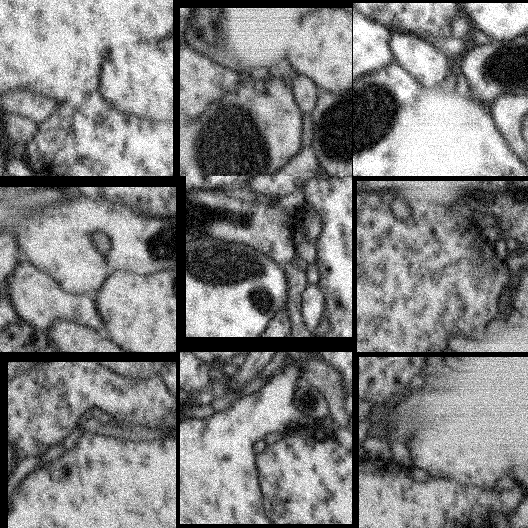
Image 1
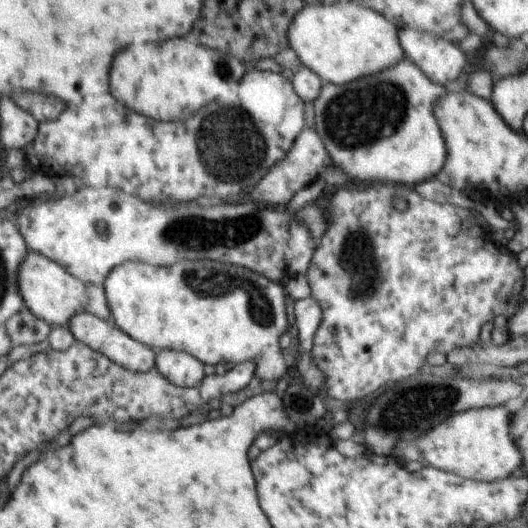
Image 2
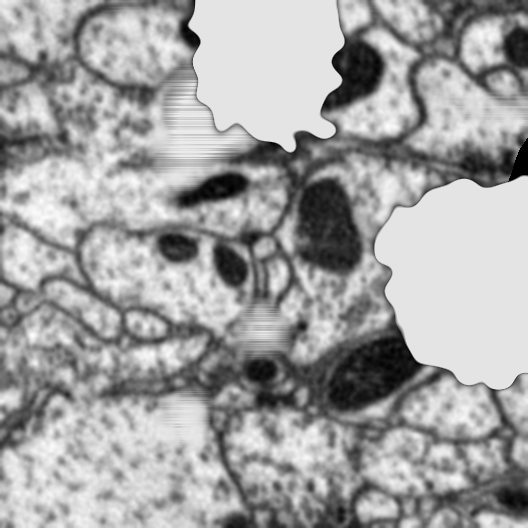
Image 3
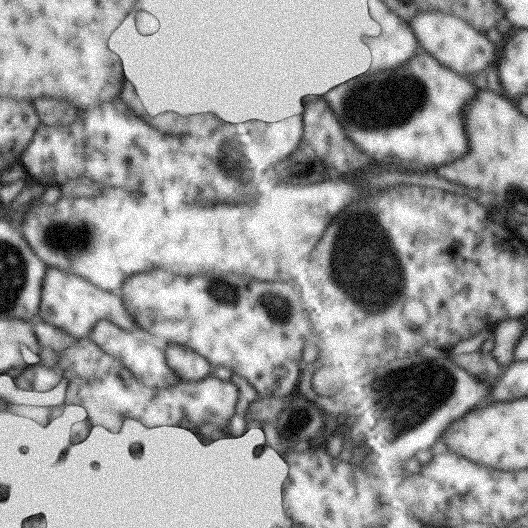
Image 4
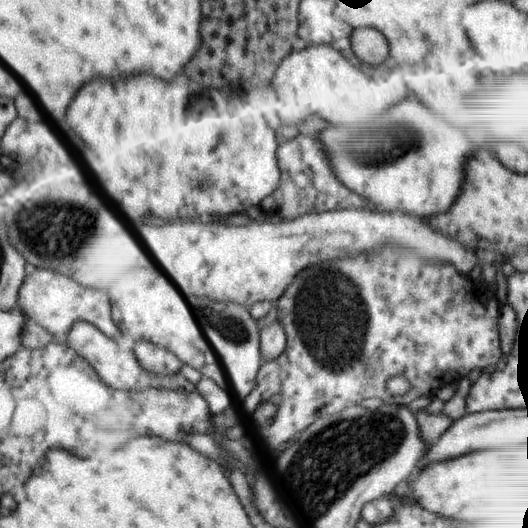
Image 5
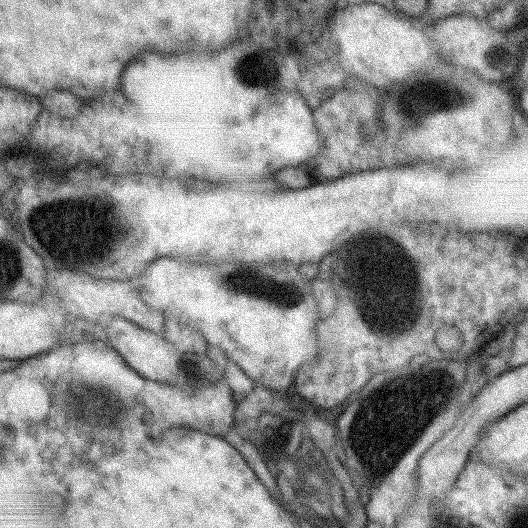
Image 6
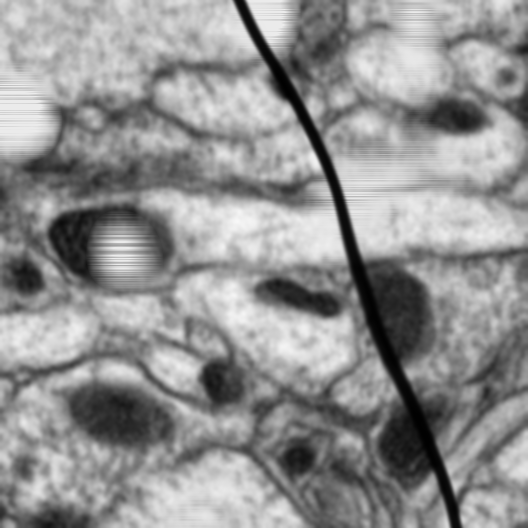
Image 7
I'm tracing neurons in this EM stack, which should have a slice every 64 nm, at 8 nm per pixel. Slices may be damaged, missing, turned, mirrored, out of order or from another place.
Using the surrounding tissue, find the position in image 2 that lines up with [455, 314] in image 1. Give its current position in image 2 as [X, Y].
[450, 309]

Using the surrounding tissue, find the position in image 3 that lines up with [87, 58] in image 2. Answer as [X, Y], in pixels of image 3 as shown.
[49, 23]

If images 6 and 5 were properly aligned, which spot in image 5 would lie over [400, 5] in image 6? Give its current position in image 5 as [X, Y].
[359, 50]

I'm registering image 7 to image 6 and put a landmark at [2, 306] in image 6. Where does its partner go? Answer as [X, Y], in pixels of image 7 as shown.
[24, 318]

